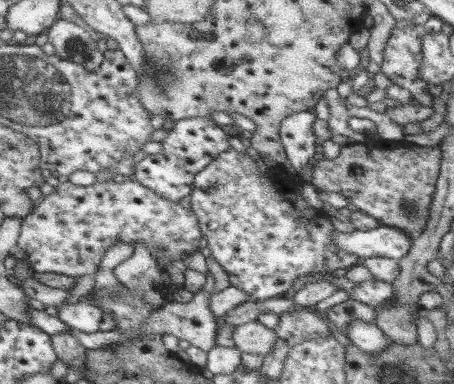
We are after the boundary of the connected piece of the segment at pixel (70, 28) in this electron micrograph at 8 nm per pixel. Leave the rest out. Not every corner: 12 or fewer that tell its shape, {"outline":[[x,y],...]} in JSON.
{"outline":[[61,18],[32,42],[95,71],[104,59],[90,33]]}

